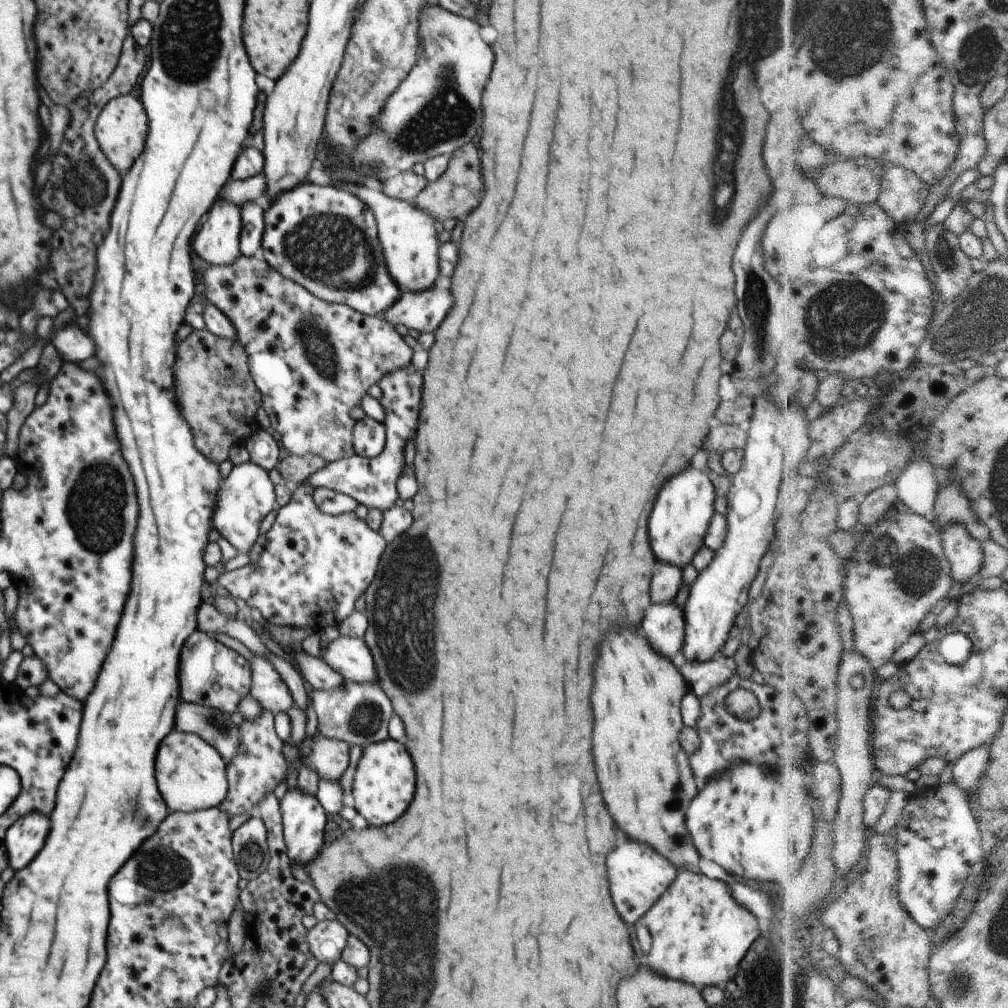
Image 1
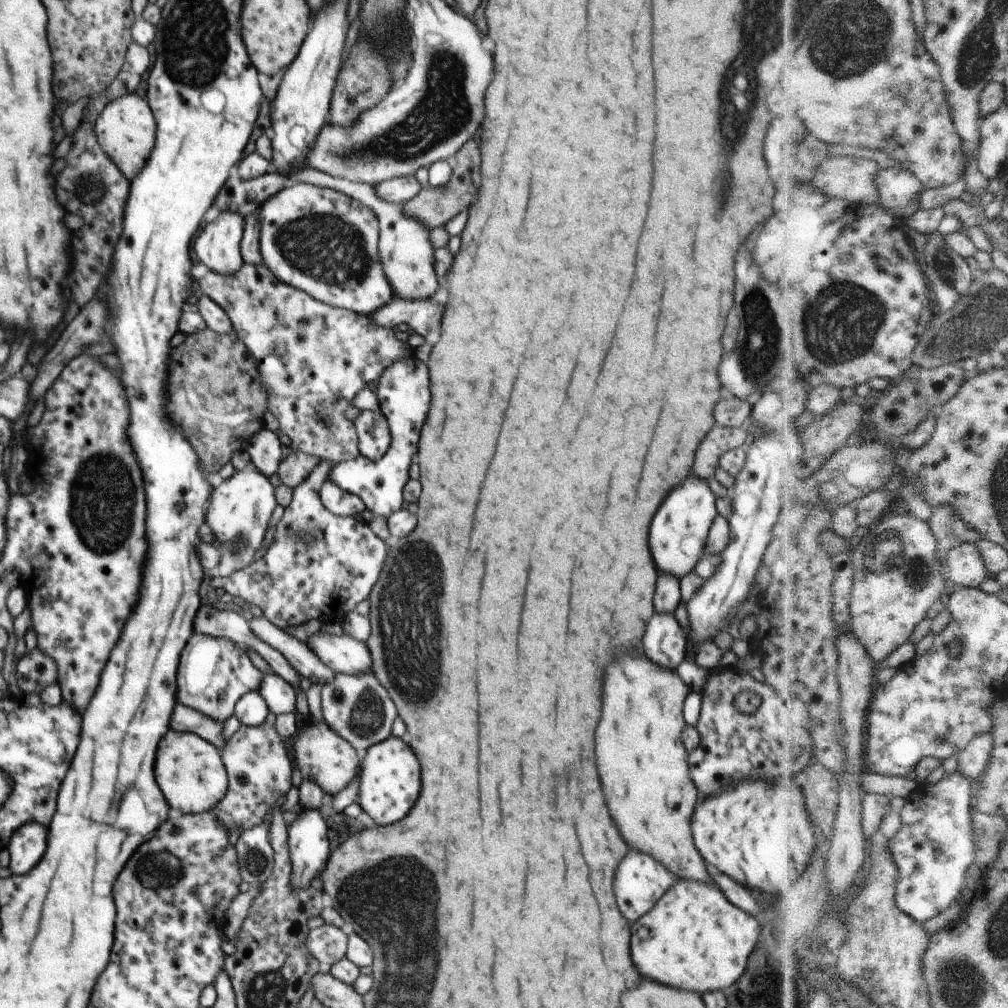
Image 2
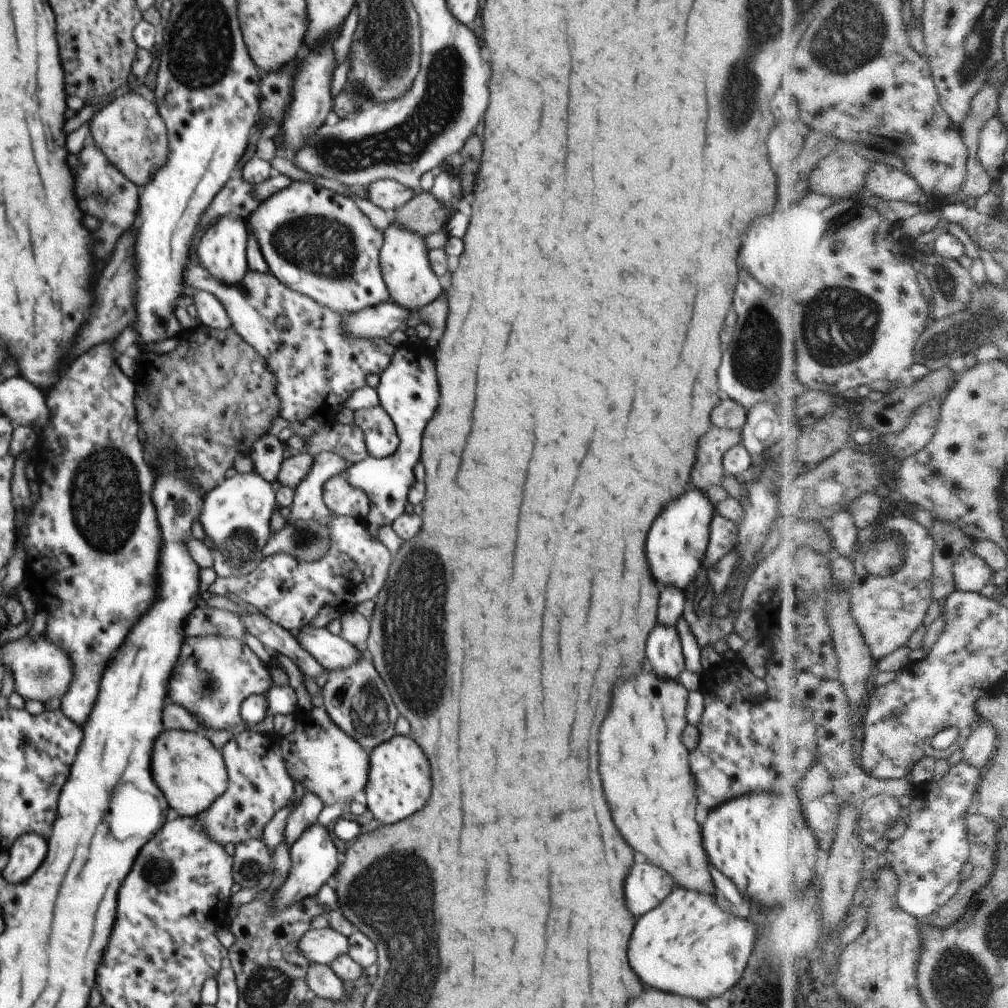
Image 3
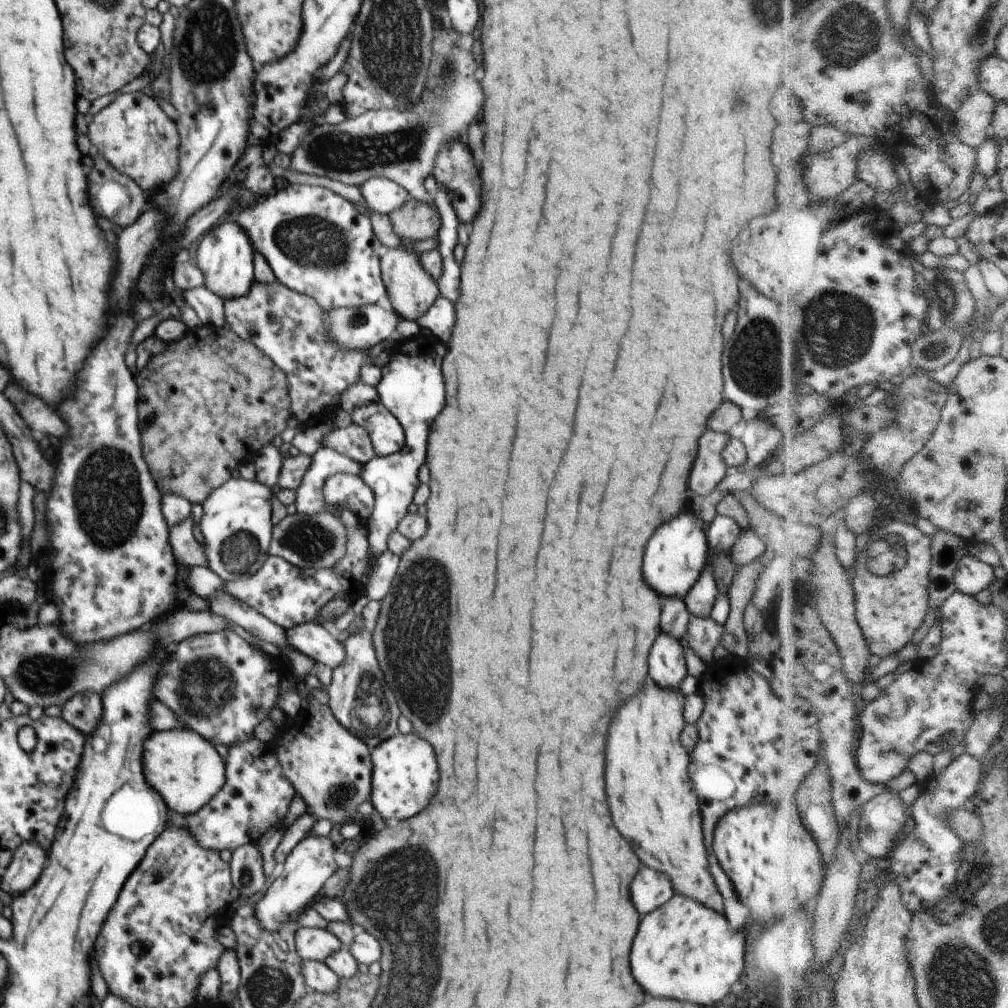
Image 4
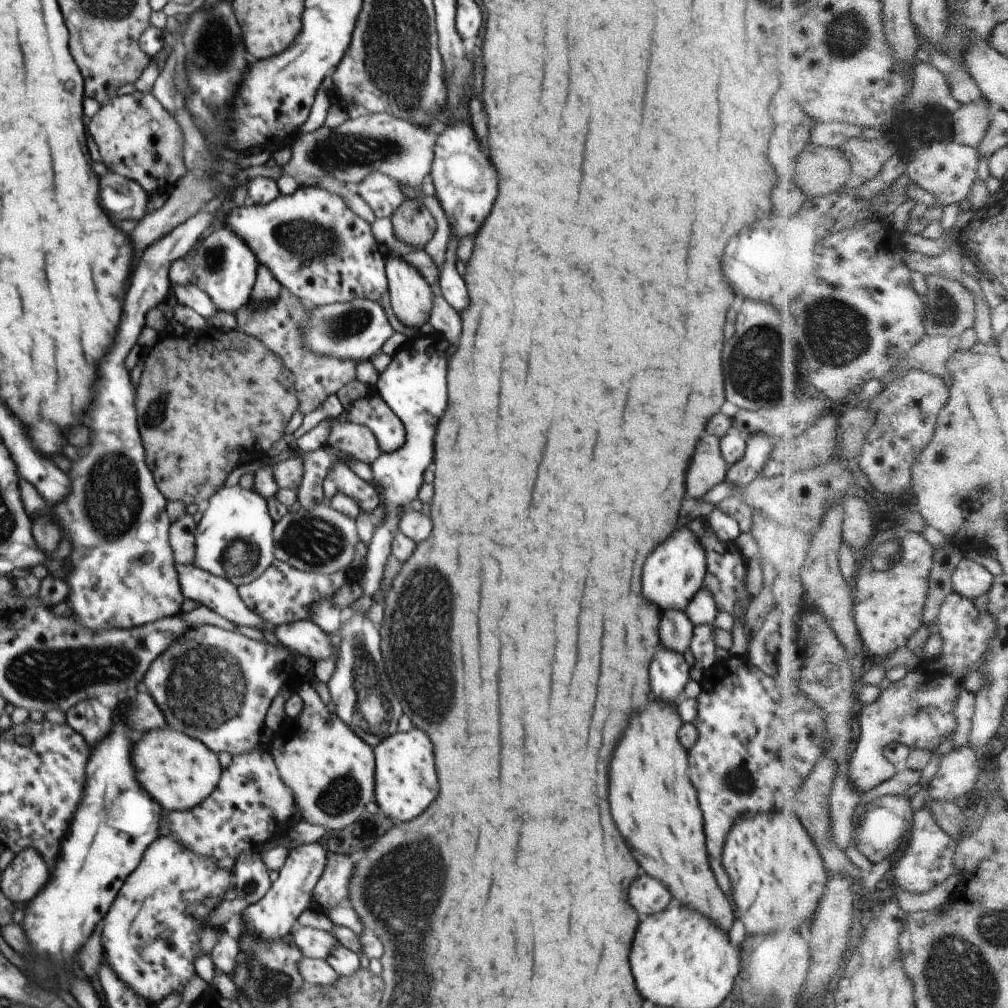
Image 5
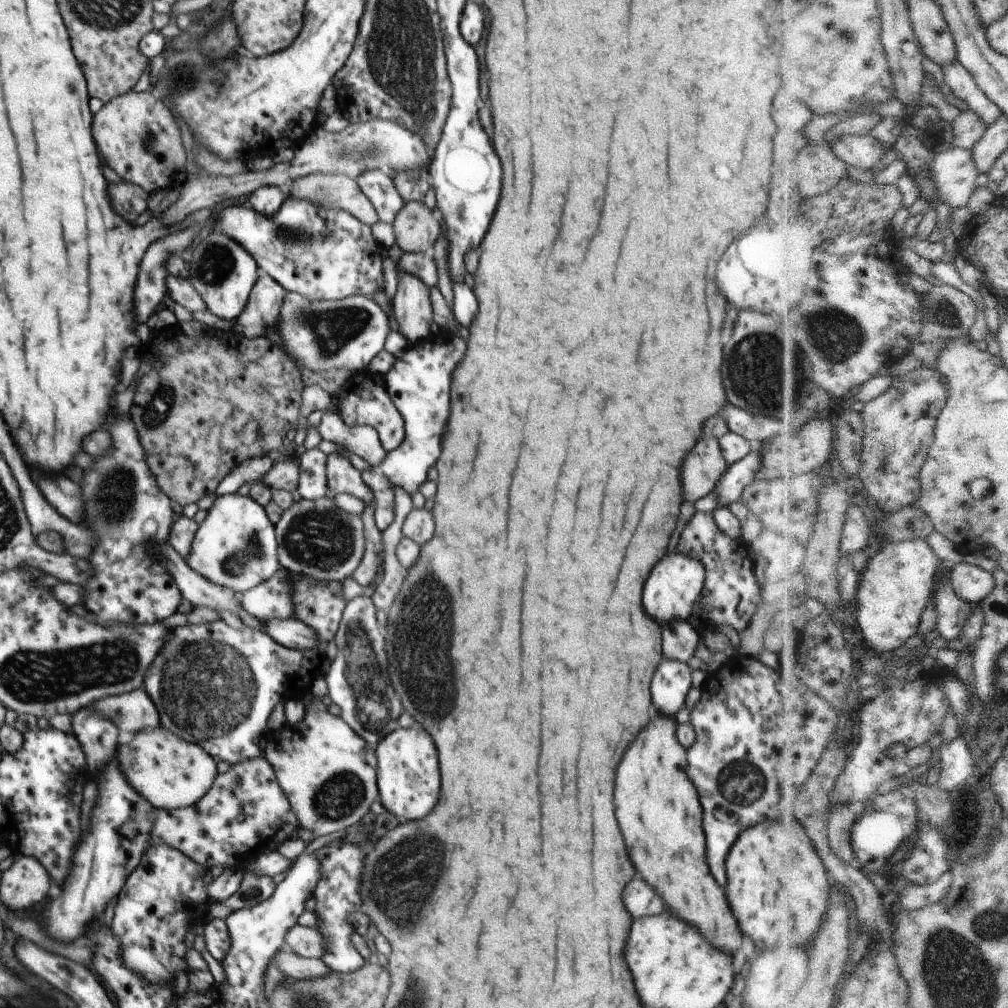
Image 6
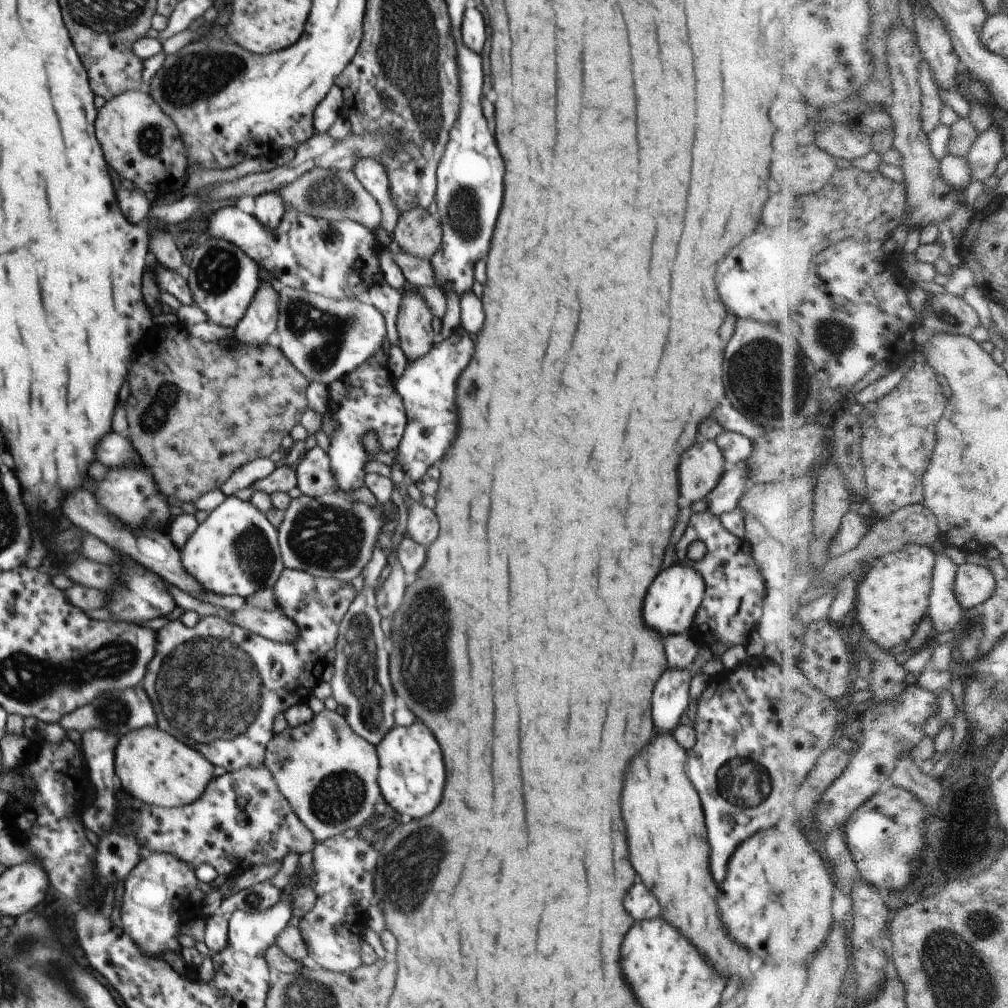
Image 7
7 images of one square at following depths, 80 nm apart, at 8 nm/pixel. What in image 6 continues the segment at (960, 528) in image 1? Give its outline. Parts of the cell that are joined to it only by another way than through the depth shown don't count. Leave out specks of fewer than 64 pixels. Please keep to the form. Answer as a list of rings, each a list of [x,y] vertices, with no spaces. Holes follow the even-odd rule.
[[[968,562],[960,563],[953,569],[952,580],[957,593],[974,606],[982,604],[997,588],[994,572]]]

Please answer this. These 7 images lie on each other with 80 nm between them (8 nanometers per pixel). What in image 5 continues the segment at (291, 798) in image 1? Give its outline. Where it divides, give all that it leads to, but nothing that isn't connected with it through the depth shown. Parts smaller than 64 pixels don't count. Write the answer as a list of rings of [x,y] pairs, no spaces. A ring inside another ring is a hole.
[[[311,843],[300,845],[289,852],[288,858],[279,870],[279,877],[272,882],[270,890],[254,904],[248,905],[241,912],[245,926],[266,943],[288,938],[297,927],[298,916],[313,907],[312,897],[318,880],[321,879],[327,861],[327,847]]]

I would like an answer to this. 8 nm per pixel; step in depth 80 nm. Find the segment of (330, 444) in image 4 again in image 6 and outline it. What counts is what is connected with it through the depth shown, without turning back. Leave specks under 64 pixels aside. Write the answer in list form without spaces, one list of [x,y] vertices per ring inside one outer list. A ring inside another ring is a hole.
[[[327,412],[318,429],[323,439],[342,445],[375,468],[386,458],[387,452],[382,446],[379,434],[370,425],[349,427],[337,412]]]

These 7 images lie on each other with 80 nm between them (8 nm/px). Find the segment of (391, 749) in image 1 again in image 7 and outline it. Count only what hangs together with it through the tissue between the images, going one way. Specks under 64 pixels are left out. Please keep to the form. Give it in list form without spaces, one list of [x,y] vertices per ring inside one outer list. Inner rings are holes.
[[[416,721],[407,727],[394,726],[377,744],[377,755],[380,765],[377,781],[387,804],[401,815],[410,814],[412,818],[434,812],[442,800],[446,768],[442,750],[432,732]]]

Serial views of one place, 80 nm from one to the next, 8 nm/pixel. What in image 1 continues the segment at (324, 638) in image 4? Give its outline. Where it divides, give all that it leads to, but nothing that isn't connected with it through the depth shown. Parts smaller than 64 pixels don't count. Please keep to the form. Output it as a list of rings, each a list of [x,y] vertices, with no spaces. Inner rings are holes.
[[[340,636],[320,650],[320,658],[345,683],[379,684],[376,662],[363,639]]]

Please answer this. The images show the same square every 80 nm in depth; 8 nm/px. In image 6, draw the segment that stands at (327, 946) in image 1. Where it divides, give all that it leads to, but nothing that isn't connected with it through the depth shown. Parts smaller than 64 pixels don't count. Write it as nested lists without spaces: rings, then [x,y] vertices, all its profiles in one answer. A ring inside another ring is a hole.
[[[296,924],[286,932],[284,947],[298,956],[318,959],[325,949],[325,941],[317,928]]]

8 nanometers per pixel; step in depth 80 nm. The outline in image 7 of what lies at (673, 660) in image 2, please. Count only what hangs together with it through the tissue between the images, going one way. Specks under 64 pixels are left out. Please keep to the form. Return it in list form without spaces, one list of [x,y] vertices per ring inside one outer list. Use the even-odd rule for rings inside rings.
[[[668,669],[656,682],[654,700],[652,700],[652,716],[658,732],[672,734],[679,725],[680,716],[686,713],[690,702],[689,688],[692,676],[689,669],[679,671]]]

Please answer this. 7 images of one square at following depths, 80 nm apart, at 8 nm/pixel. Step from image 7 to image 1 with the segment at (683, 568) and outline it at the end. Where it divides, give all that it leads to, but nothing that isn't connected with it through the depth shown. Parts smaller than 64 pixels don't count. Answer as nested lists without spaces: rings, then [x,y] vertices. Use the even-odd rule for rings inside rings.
[[[688,468],[662,486],[654,510],[648,518],[650,544],[660,562],[683,568],[704,545],[709,523],[715,514],[714,504],[717,498],[712,477],[713,474],[700,469]]]

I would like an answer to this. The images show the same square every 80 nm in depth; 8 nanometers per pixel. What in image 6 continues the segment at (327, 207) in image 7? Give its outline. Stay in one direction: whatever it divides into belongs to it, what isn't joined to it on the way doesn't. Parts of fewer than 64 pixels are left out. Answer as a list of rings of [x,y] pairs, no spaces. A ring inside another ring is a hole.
[[[312,173],[305,177],[297,178],[286,189],[286,198],[310,201],[317,207],[336,209],[349,212],[354,218],[371,227],[379,221],[376,209],[370,199],[362,192],[356,180],[349,176],[333,175],[328,173]]]

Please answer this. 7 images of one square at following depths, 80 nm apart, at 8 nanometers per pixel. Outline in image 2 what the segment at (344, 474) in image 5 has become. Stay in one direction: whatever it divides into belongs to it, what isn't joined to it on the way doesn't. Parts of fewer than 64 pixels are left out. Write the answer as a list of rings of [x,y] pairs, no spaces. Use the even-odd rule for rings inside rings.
[[[326,481],[321,486],[319,493],[323,505],[335,515],[360,517],[362,512],[366,510],[364,501],[358,495],[346,492],[335,482]]]

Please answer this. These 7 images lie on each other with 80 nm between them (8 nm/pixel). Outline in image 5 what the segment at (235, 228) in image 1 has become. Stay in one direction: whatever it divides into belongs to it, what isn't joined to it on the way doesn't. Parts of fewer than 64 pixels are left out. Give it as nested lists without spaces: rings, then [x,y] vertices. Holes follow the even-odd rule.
[[[228,227],[202,238],[191,264],[196,276],[195,285],[210,297],[218,311],[232,314],[239,311],[241,307],[246,307],[251,300],[259,266],[250,247]]]

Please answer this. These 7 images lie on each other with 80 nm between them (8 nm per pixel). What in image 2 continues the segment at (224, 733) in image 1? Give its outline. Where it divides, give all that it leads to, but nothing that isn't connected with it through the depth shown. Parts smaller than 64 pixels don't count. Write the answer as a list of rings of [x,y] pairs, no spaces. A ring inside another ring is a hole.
[[[182,704],[174,706],[172,718],[170,718],[170,728],[178,732],[194,732],[220,750],[227,740],[222,740],[222,728],[224,723],[208,718],[205,714],[186,708]]]

